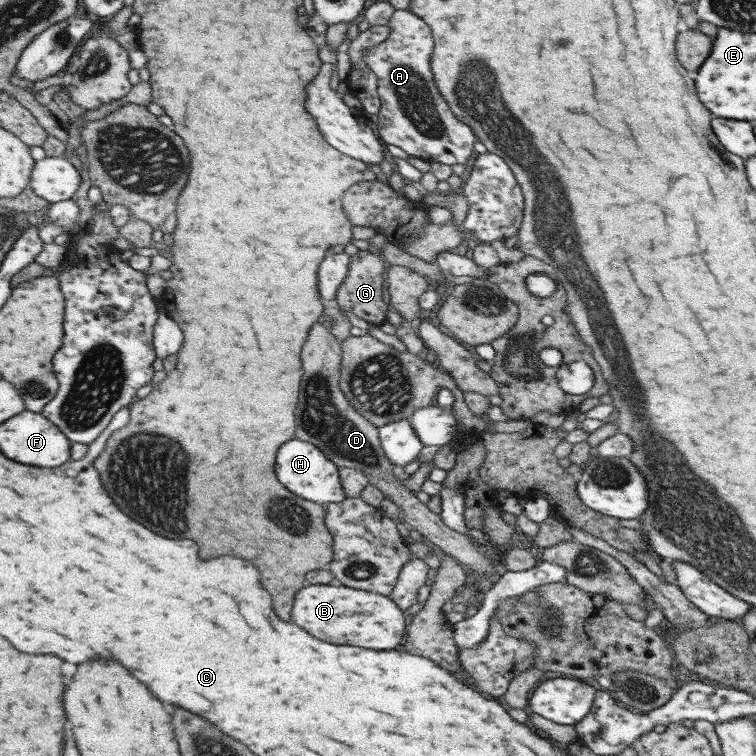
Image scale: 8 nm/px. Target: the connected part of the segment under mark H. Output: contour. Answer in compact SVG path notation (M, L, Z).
M302 440L287 442L281 448L281 454L277 456L277 476L295 494L322 505L343 502L349 497L340 478L340 467L312 442Z

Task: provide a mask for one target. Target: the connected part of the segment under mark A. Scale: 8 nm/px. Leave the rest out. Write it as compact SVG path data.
M396 10L391 17L389 27L391 36L381 44L365 49L365 62L372 67L379 78L378 93L382 102L378 114L378 134L386 144L399 146L407 154L417 156L432 163L439 162L449 166L453 164L467 164L469 158L475 154L475 142L478 142L472 126L464 123L454 112L435 82L433 74L433 51L436 48L436 39L432 27L425 19L419 18L410 10Z

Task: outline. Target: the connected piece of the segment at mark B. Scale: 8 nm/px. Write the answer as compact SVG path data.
M309 586L297 594L293 608L293 620L309 634L325 638L325 642L361 646L371 650L393 650L399 648L401 640L408 634L405 616L391 596L369 592L348 586Z

